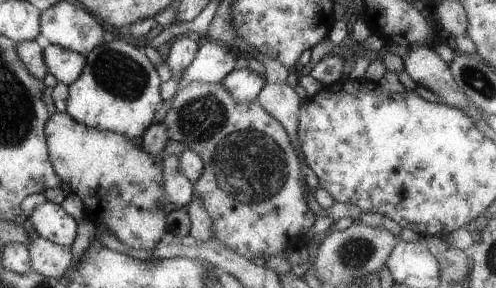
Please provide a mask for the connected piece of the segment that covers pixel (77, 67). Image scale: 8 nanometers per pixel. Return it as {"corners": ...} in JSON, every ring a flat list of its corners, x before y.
{"corners":[[49,44,43,48,43,54,48,71,58,82,67,86,74,83,86,67,87,59,84,54,70,51,65,47]]}

